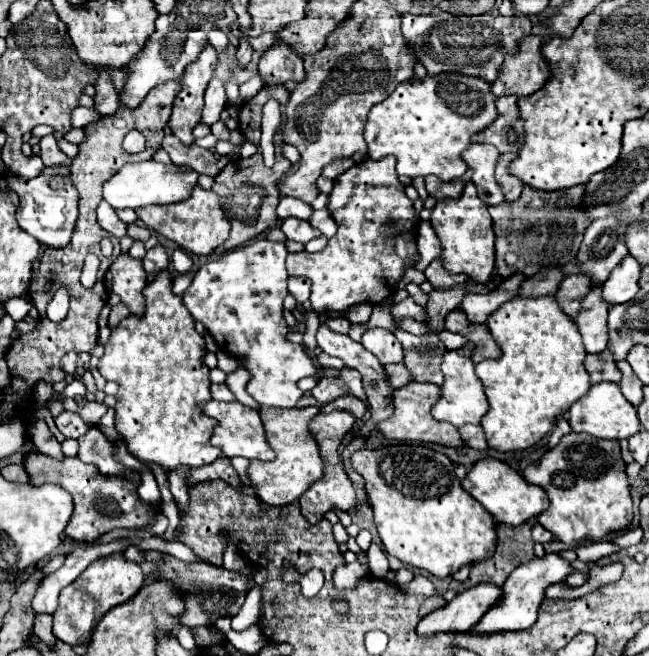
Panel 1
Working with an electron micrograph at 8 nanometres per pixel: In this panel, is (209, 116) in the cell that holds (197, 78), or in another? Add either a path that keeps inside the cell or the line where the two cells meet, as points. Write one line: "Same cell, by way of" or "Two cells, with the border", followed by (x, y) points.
Two cells, with the border (201, 122), (203, 107), (205, 104), (205, 91), (207, 85), (210, 83), (210, 80), (212, 80), (213, 77)

